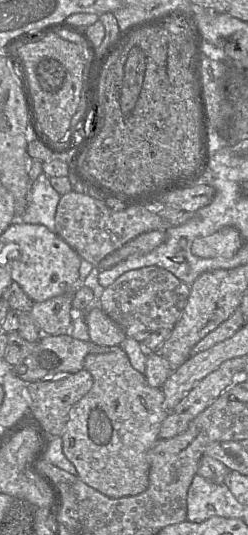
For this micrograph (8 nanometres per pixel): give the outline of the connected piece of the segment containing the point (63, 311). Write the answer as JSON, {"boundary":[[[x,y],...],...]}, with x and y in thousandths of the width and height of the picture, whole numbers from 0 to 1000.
{"boundary":[[[266,546],[169,564],[137,564],[121,589],[169,626],[274,624],[294,598],[290,561],[302,546]]]}

